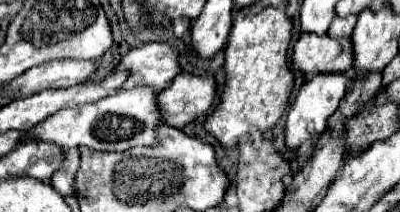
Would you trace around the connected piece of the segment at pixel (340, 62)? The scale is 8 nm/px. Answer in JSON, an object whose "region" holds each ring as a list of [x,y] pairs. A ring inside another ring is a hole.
{"region":[[[306,32],[300,36],[300,40],[294,46],[294,68],[302,70],[302,72],[324,72],[324,70],[344,70],[346,74],[350,74],[354,78],[354,44],[352,38],[332,38],[328,34],[312,34]]]}

